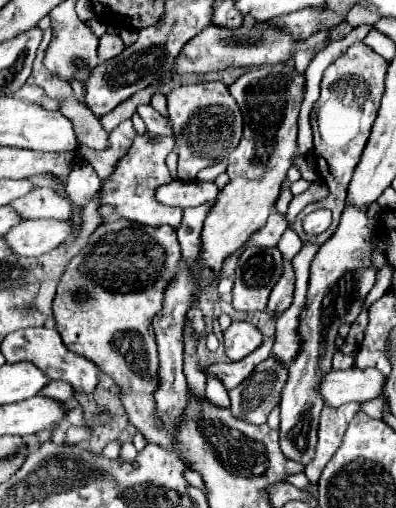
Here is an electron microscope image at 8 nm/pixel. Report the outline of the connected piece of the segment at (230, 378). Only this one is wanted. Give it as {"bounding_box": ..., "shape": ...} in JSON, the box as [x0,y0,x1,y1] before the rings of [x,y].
{"bounding_box":[207,338,275,390],"shape":[[[271,338],[271,340],[265,340],[257,350],[253,350],[249,356],[245,356],[245,358],[239,360],[239,362],[211,364],[211,366],[207,366],[207,372],[219,376],[219,378],[223,380],[225,388],[231,390],[231,388],[235,388],[237,384],[241,384],[241,382],[253,372],[253,368],[255,368],[259,362],[263,362],[263,360],[269,358],[271,348],[273,348],[273,342],[275,342],[273,338]]]}

